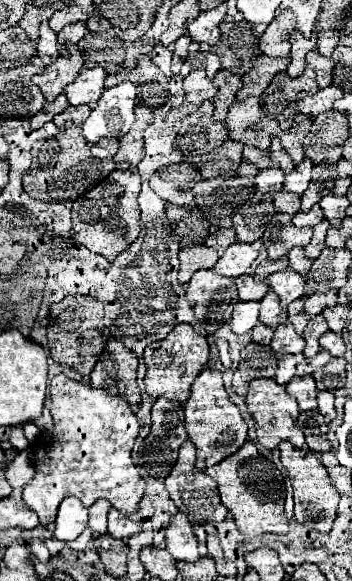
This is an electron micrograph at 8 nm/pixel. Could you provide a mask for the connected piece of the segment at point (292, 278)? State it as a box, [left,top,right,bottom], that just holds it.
[268,269,304,307]

